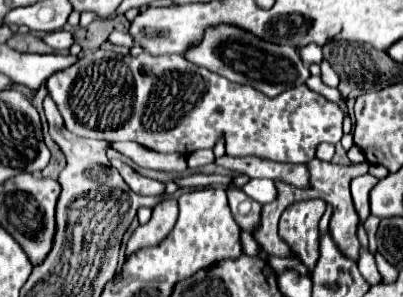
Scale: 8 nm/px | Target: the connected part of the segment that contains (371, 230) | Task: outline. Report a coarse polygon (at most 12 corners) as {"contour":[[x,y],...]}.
{"contour":[[370,216],[366,220],[366,232],[370,250],[376,250],[376,230],[380,218]]}

